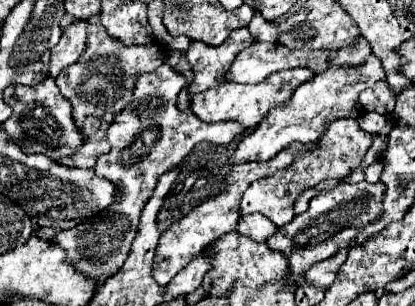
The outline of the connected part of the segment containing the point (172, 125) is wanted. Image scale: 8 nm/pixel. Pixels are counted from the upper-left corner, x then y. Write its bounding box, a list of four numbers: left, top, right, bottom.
[54,64,246,288]

